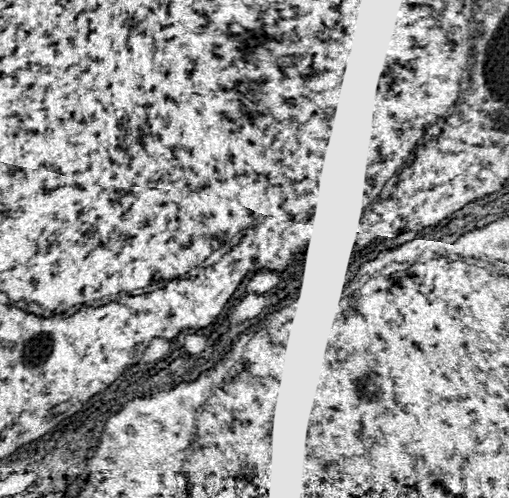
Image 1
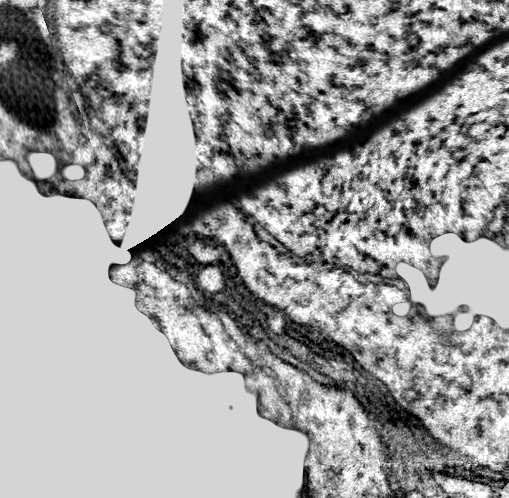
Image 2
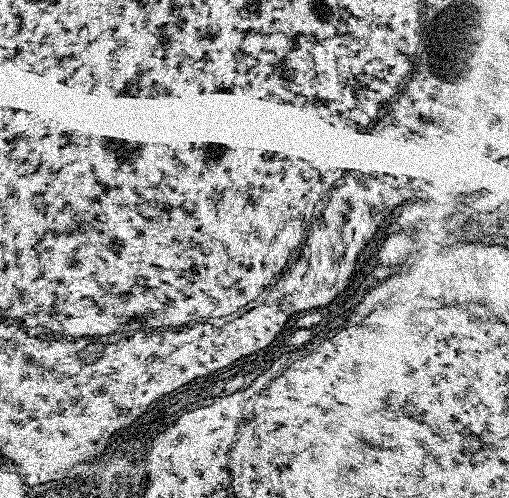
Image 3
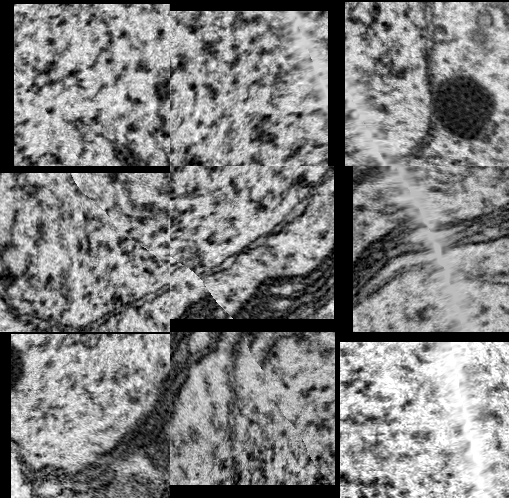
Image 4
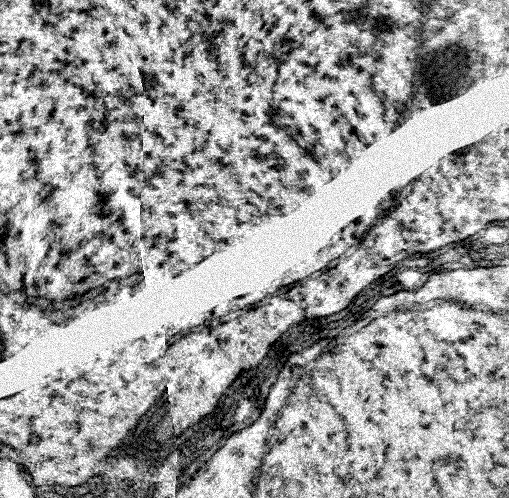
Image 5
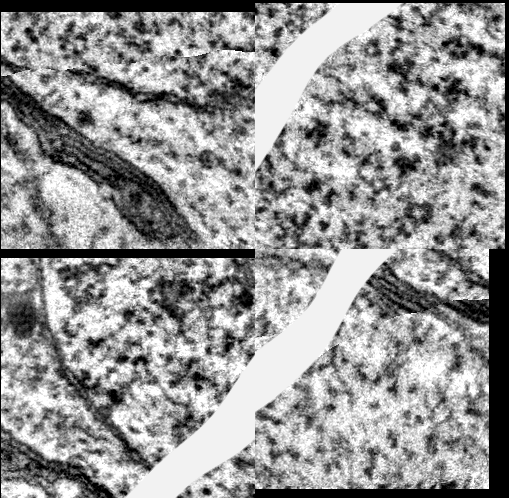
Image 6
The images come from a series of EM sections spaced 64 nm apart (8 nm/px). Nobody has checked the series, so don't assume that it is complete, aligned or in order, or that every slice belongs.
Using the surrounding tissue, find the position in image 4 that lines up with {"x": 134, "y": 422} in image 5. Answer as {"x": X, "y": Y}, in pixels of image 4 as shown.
{"x": 142, "y": 417}

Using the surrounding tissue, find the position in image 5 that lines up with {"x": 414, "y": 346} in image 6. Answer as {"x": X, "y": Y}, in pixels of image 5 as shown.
{"x": 362, "y": 373}

